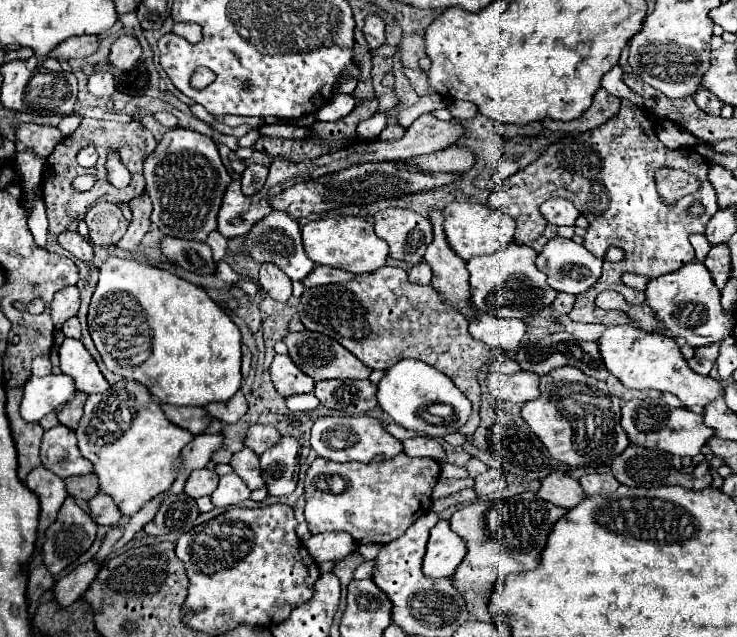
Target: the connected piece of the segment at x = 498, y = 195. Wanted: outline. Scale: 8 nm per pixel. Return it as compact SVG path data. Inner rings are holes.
M621 100L621 110L619 110L619 114L615 114L615 118L611 118L609 122L605 122L603 126L599 126L595 130L581 132L577 136L571 136L567 140L551 144L535 162L531 162L529 166L525 166L523 170L513 174L507 182L499 184L491 191L488 197L488 206L499 210L499 212L509 214L517 222L515 242L519 242L519 244L529 244L531 240L535 240L544 233L547 221L541 215L539 207L548 198L561 196L561 198L569 198L577 206L577 210L589 220L589 228L587 228L583 246L591 254L603 256L609 246L619 246L627 252L627 258L619 264L603 262L603 274L601 274L599 282L595 286L591 286L591 290L577 296L577 302L575 302L573 310L569 312L571 320L575 320L575 322L597 322L597 324L605 324L605 326L629 324L631 318L627 318L627 314L623 314L623 310L601 310L595 304L597 294L603 290L617 290L619 294L625 296L625 286L621 282L623 272L635 272L635 274L641 274L647 278L657 278L657 276L675 272L683 264L689 264L695 260L695 250L689 242L689 236L693 232L705 234L705 226L707 226L709 218L717 212L715 190L709 184L709 196L685 196L677 204L667 204L659 198L657 184L655 184L655 170L659 170L659 168L679 168L679 170L685 170L685 172L697 176L699 184L701 184L699 190L703 190L703 186L709 182L707 180L707 168L709 166L707 166L707 160L703 156L699 156L693 148L679 148L679 150L665 148L661 144L661 140L657 138L657 130L651 124L651 114L647 114L645 108L639 108L629 100ZM693 200L701 200L705 204L705 214L701 218L691 216L687 212L687 206Z

